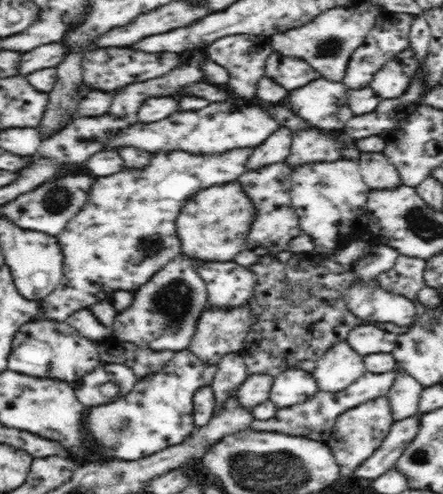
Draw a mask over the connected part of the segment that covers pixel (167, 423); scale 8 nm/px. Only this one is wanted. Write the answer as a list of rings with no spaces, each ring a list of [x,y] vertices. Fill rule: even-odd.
[[[189,348],[182,349],[174,352],[172,359],[167,361],[160,371],[144,379],[138,379],[140,383],[130,393],[124,394],[124,397],[107,404],[88,407],[85,411],[86,417],[84,417],[85,429],[88,437],[96,439],[92,441],[92,445],[96,447],[94,453],[98,455],[98,449],[100,449],[98,457],[134,461],[182,443],[196,428],[193,421],[193,395],[201,387],[211,385],[216,371],[218,371],[218,366],[206,365]]]

